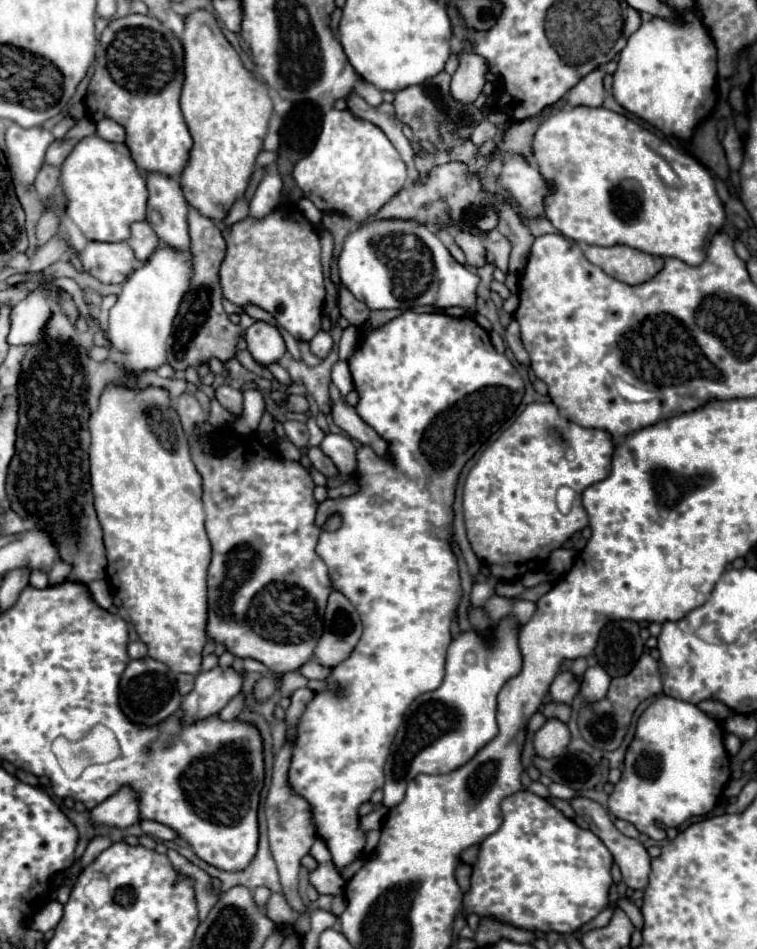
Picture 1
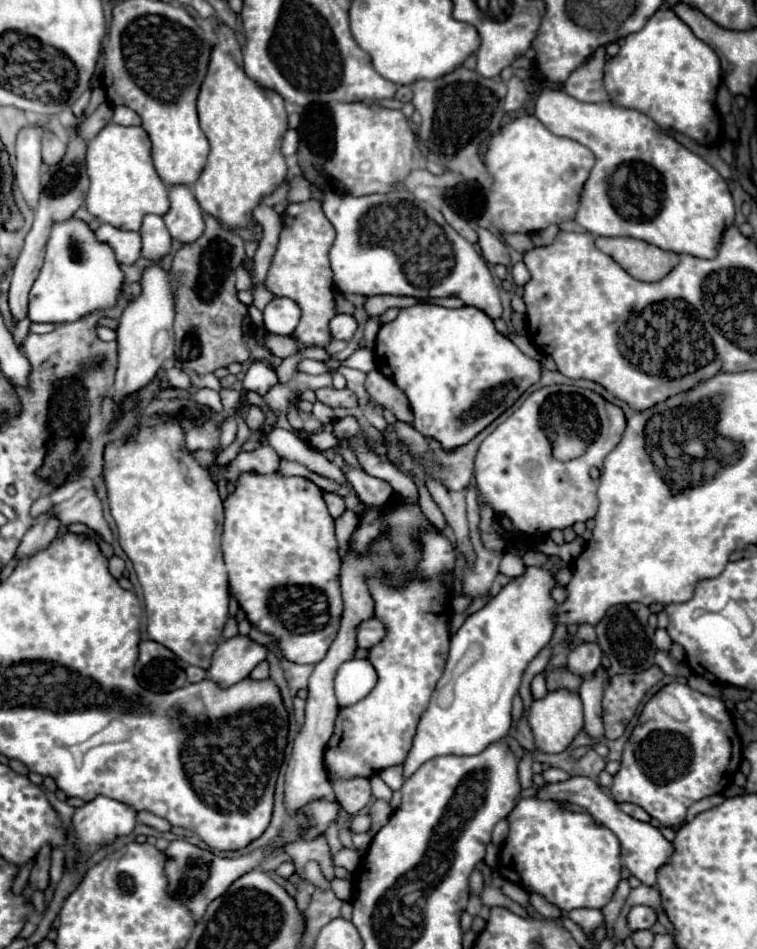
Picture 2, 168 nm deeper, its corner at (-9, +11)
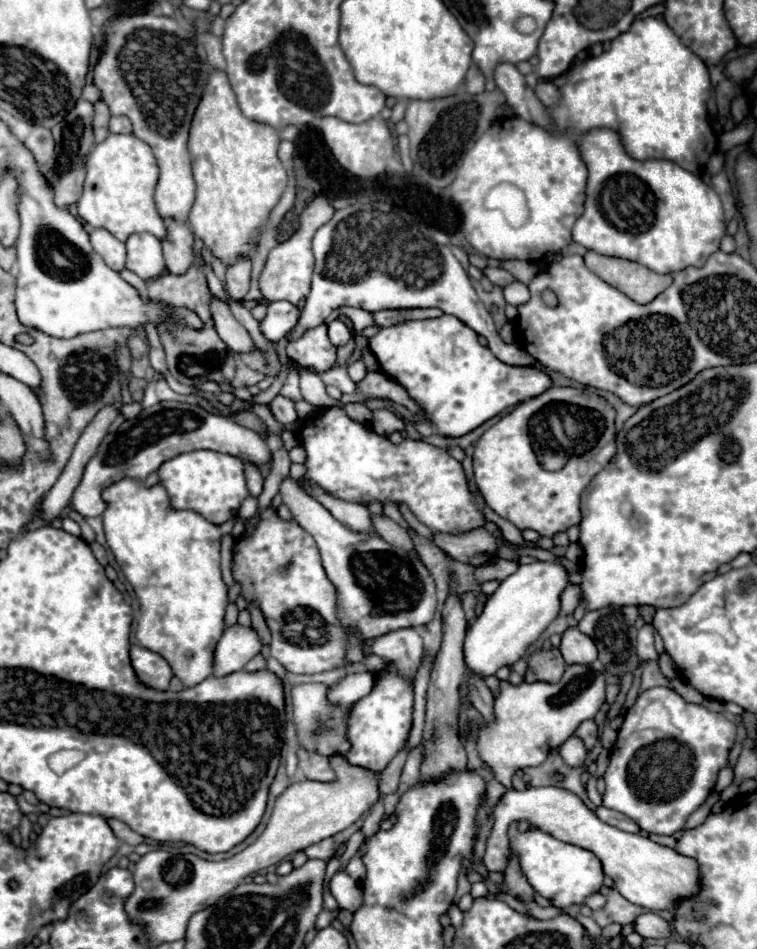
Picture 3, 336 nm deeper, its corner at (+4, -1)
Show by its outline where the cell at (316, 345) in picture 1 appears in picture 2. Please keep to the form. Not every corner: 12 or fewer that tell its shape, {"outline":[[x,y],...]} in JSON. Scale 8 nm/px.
{"outline":[[337,314],[331,320],[331,336],[351,340],[357,320],[349,314]]}

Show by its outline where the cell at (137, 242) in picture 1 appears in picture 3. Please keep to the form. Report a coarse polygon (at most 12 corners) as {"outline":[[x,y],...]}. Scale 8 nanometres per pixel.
{"outline":[[148,232],[126,240],[126,268],[142,280],[164,270],[160,240]]}

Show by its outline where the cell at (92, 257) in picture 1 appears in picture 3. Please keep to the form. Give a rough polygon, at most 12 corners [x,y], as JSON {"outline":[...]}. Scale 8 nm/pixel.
{"outline":[[94,230],[90,242],[116,272],[124,270],[126,246],[108,230]]}

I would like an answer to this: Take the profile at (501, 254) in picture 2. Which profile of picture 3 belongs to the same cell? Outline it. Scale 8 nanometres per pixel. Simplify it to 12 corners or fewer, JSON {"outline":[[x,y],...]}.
{"outline":[[486,266],[484,276],[498,286],[514,282],[504,268]]}

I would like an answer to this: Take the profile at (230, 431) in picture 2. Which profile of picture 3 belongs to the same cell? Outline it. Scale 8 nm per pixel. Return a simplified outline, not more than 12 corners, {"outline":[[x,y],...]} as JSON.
{"outline":[[196,450],[158,468],[174,508],[212,524],[250,496],[237,457]]}

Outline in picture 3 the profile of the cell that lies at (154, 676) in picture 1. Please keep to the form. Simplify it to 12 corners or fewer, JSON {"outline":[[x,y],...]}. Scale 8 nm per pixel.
{"outline":[[132,646],[136,678],[152,690],[168,690],[172,670],[160,654]]}

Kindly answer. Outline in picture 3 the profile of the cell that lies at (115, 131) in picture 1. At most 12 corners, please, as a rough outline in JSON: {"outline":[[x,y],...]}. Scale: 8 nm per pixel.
{"outline":[[112,116],[108,128],[114,134],[132,134],[126,116]]}

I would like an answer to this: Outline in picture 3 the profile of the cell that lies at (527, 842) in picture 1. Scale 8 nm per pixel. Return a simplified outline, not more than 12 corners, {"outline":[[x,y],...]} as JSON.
{"outline":[[518,822],[508,828],[528,884],[566,912],[600,892],[600,860]]}

